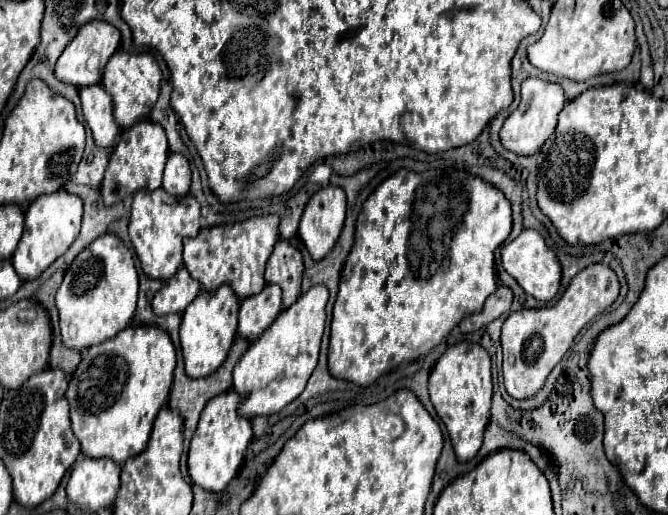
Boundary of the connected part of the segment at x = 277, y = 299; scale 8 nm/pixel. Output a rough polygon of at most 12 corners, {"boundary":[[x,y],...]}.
{"boundary":[[267,284],[245,298],[237,334],[255,340],[281,312],[281,290]]}

